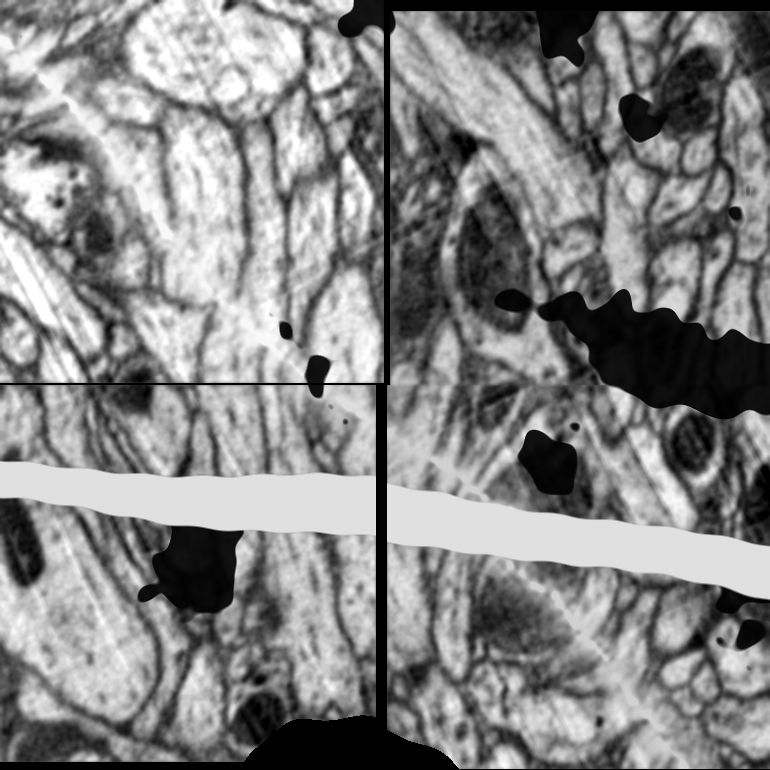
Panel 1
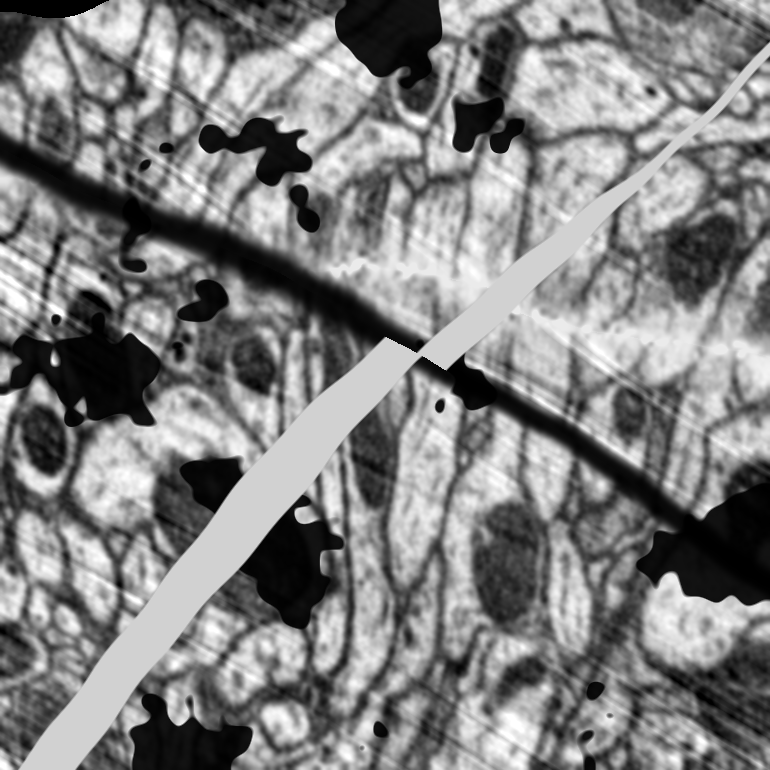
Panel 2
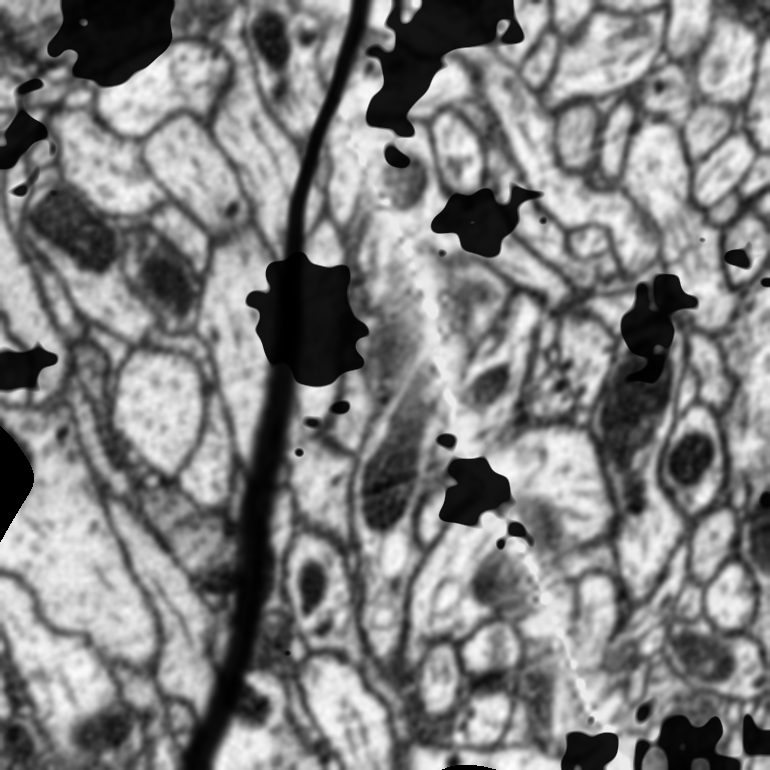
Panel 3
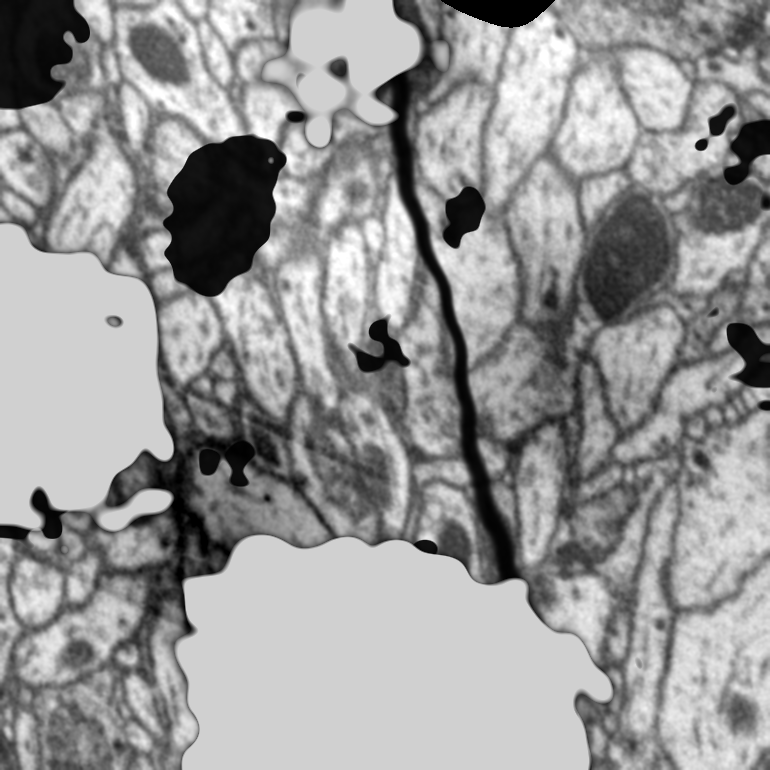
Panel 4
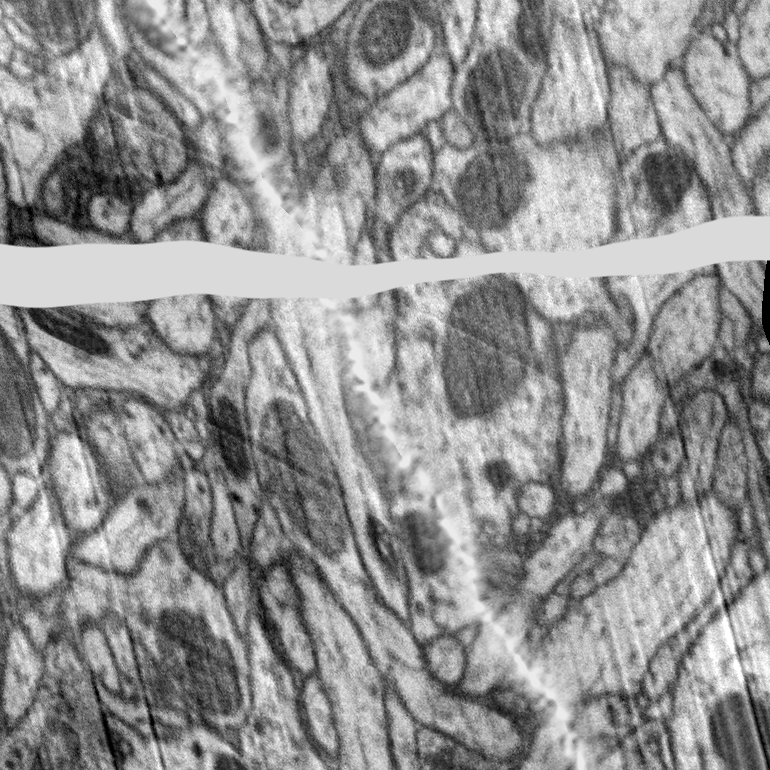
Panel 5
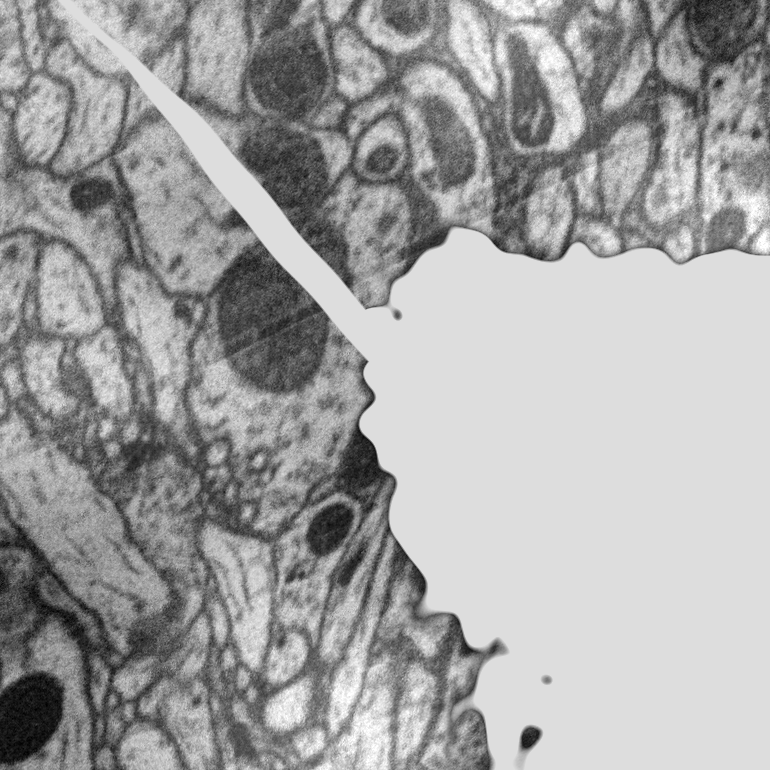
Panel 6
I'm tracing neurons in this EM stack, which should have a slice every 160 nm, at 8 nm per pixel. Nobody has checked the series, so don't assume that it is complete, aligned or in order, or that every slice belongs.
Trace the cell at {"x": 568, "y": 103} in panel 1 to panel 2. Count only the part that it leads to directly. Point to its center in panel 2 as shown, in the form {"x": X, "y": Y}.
{"x": 183, "y": 119}

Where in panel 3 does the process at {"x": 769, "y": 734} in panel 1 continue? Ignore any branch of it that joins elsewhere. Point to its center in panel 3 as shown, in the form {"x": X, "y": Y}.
{"x": 732, "y": 664}

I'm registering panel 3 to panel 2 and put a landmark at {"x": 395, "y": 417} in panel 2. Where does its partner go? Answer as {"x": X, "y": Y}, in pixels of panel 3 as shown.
{"x": 364, "y": 439}

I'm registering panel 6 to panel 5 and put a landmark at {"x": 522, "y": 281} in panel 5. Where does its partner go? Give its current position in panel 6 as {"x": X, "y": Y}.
{"x": 243, "y": 271}

